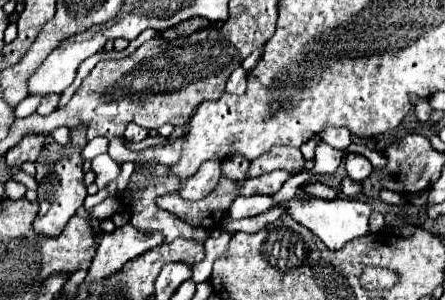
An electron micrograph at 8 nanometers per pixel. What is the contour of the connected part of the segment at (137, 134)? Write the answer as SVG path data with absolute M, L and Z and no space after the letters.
M129 123L129 125L127 125L127 129L125 129L125 139L127 139L127 141L137 143L137 141L143 141L145 137L147 137L147 129L143 129L143 127L135 125L135 123Z

